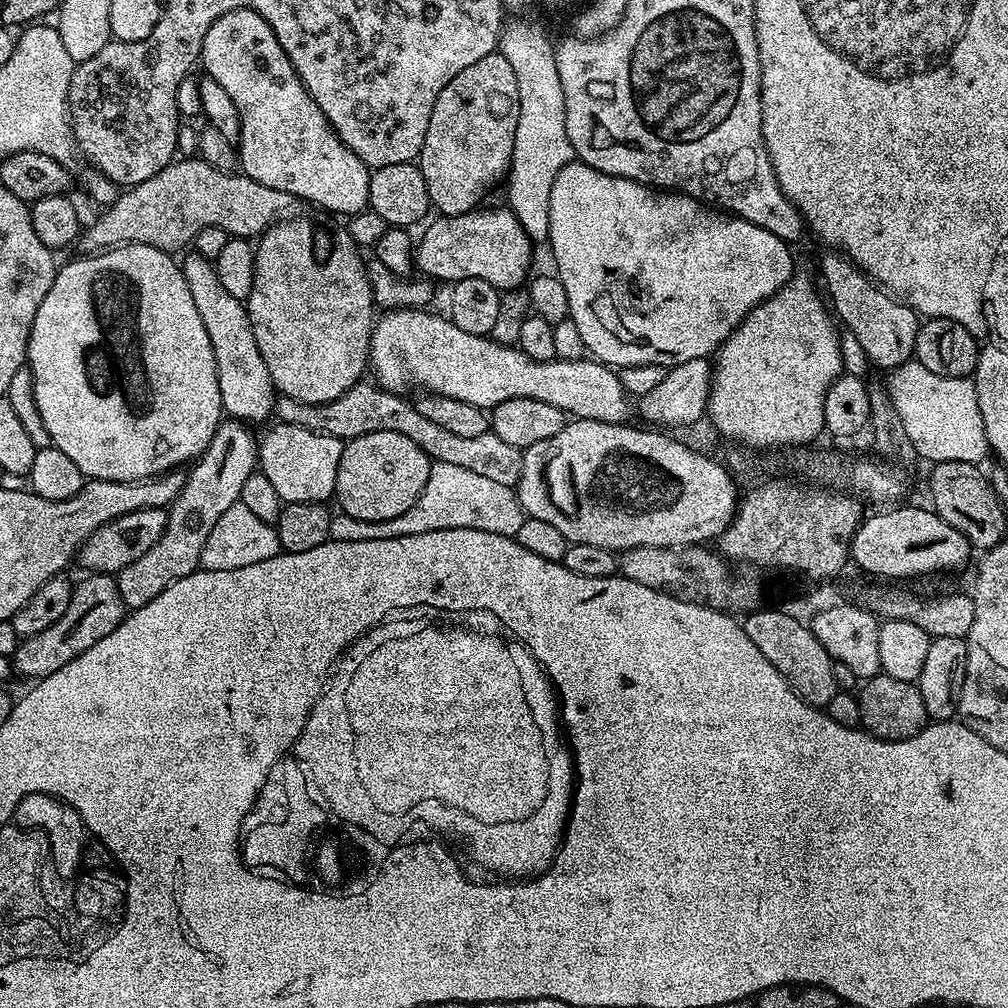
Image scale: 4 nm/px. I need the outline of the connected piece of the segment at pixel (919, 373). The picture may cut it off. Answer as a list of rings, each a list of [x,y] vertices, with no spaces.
[[[915,358],[887,373],[886,387],[894,410],[902,422],[914,450],[922,461],[932,464],[942,462],[966,462],[977,466],[990,456],[986,430],[982,422],[982,410],[978,410],[976,383],[972,378],[950,378],[926,370]]]

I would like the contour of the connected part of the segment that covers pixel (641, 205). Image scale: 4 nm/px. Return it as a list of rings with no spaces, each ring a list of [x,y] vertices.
[[[583,162],[562,166],[562,170],[558,170],[558,178],[554,178],[554,186],[550,190],[550,226],[546,244],[547,247],[552,247],[552,260],[556,263],[555,275],[566,288],[568,316],[578,328],[587,355],[616,370],[651,364],[671,366],[690,362],[690,358],[711,357],[728,339],[728,335],[763,300],[768,300],[775,292],[779,292],[781,286],[794,275],[792,252],[788,249],[791,247],[782,238],[770,234],[770,230],[762,230],[762,226],[754,226],[740,216],[717,210],[700,200],[695,200],[693,196],[682,196],[679,192],[671,190],[657,190],[621,176],[611,176]]]

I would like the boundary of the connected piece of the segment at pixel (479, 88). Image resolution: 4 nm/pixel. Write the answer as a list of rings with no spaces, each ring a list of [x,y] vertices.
[[[499,50],[491,52],[486,58],[478,58],[474,66],[466,66],[462,74],[454,74],[450,82],[438,94],[434,110],[430,114],[430,126],[426,126],[426,138],[418,163],[422,178],[426,178],[426,190],[430,194],[432,208],[441,216],[457,216],[473,211],[484,196],[488,184],[503,177],[512,166],[514,150],[514,130],[518,126],[518,82],[510,62]]]

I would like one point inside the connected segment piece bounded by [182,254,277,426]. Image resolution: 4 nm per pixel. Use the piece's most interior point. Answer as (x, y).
(246, 392)

